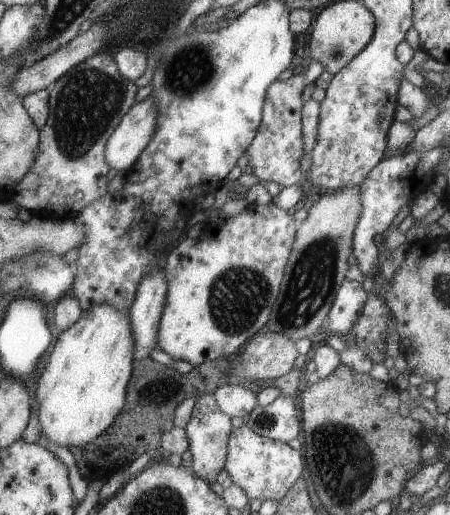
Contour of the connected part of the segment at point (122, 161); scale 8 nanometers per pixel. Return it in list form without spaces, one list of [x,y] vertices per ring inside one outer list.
[[[148,95],[122,116],[104,145],[104,161],[111,173],[124,173],[150,143],[156,127],[156,103]]]

